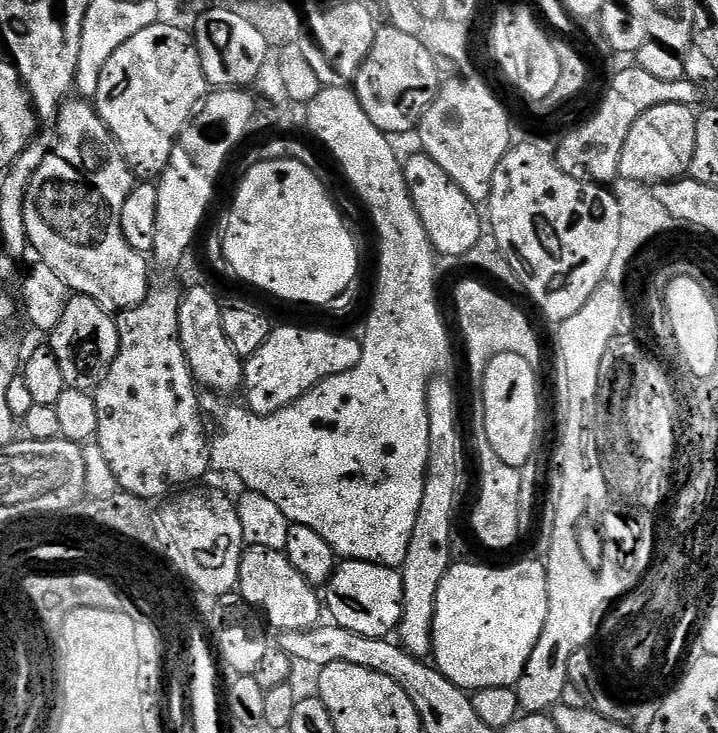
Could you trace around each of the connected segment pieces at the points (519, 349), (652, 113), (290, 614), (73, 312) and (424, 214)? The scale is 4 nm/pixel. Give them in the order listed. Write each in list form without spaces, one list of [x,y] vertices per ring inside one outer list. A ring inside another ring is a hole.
[[[464,280],[456,288],[456,320],[464,335],[464,348],[468,351],[468,368],[476,382],[483,381],[488,364],[498,354],[518,354],[533,366],[539,365],[540,340],[528,321],[528,316],[516,304],[499,296],[492,288],[476,280]]]
[[[667,104],[646,110],[646,114],[634,122],[626,137],[626,146],[622,146],[620,176],[643,186],[681,179],[692,167],[696,118],[697,113],[686,104]]]
[[[263,546],[245,547],[238,592],[242,599],[276,630],[306,630],[315,628],[322,620],[322,600],[316,597],[317,589],[288,561],[283,551]]]
[[[79,294],[71,297],[62,320],[50,333],[50,340],[52,353],[62,366],[64,387],[83,392],[95,393],[97,386],[106,378],[106,374],[110,374],[110,366],[114,366],[114,360],[118,358],[120,350],[116,316],[109,309],[98,306],[94,298]]]
[[[423,154],[412,156],[403,161],[404,177],[408,183],[408,189],[412,194],[412,201],[418,210],[418,218],[422,218],[422,226],[426,226],[426,234],[430,238],[432,247],[441,257],[456,256],[463,258],[468,251],[478,242],[482,235],[480,229],[480,216],[478,205],[462,190],[458,190],[456,181],[434,158]]]

